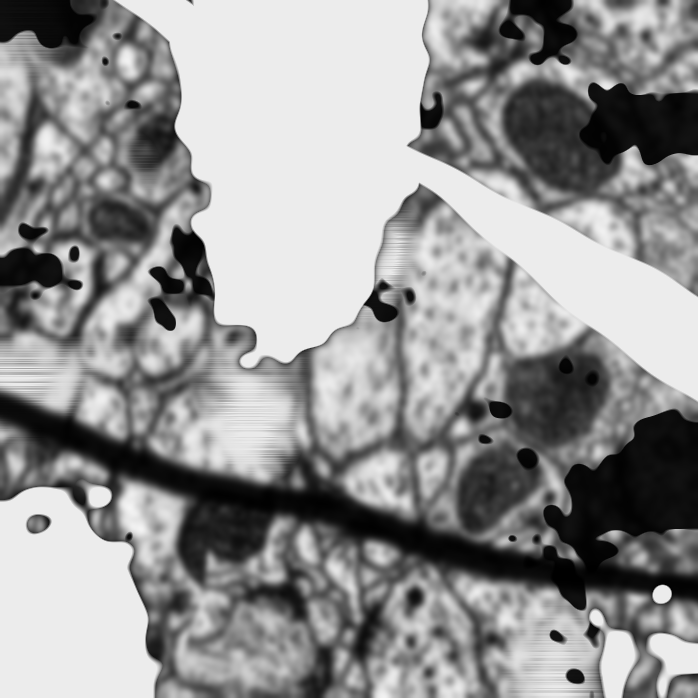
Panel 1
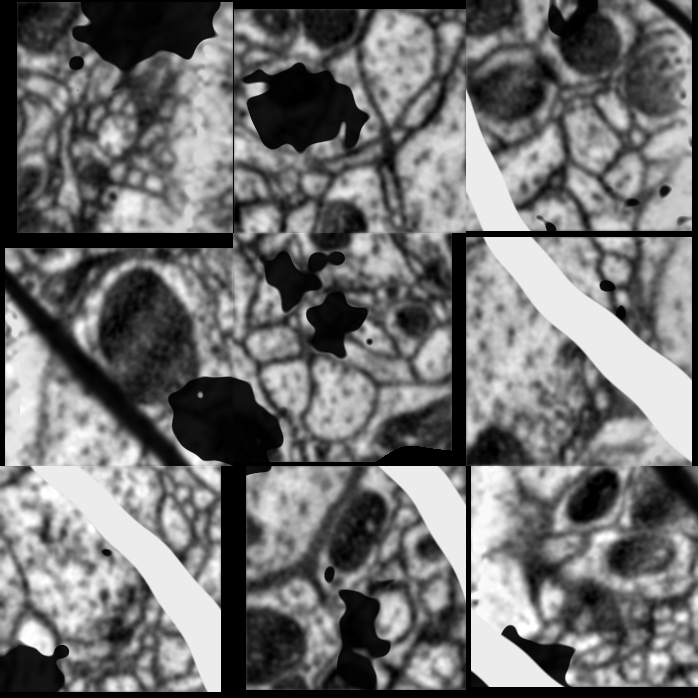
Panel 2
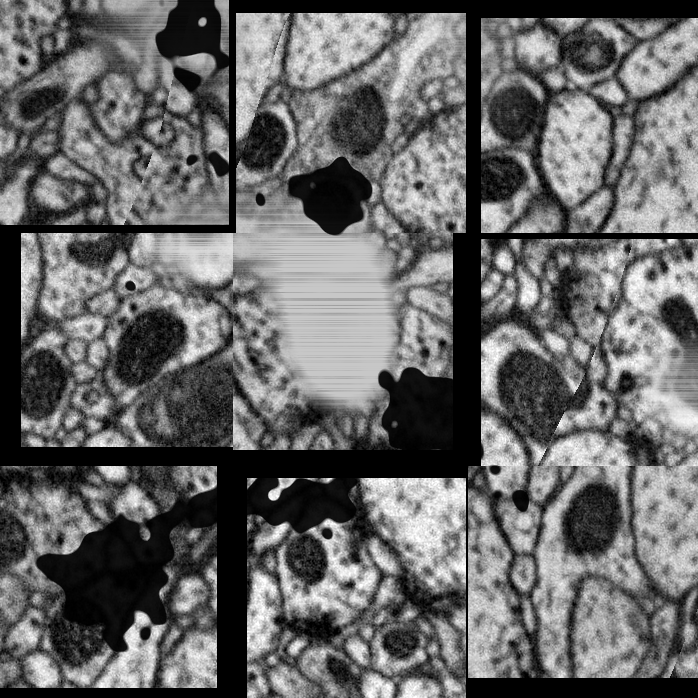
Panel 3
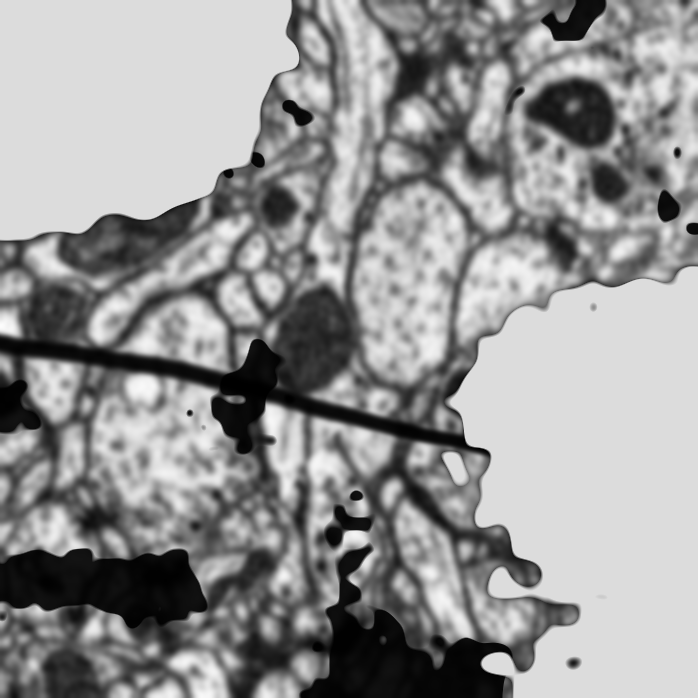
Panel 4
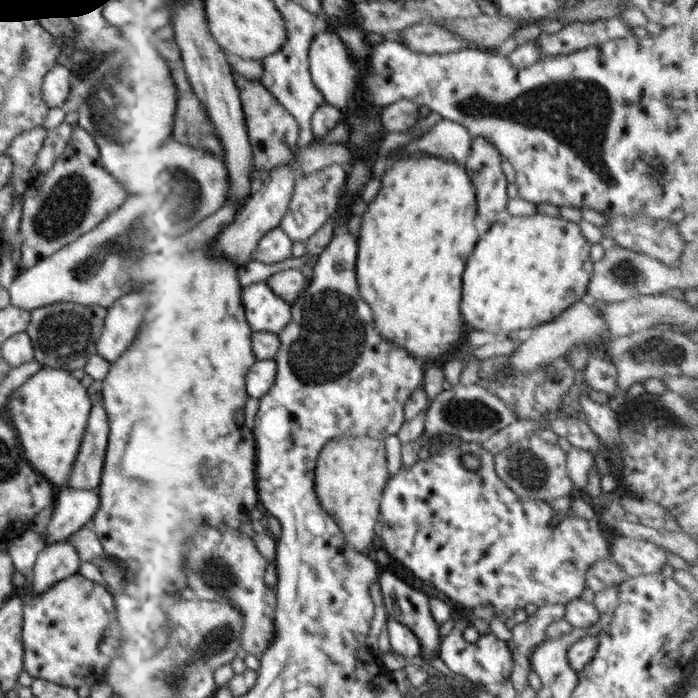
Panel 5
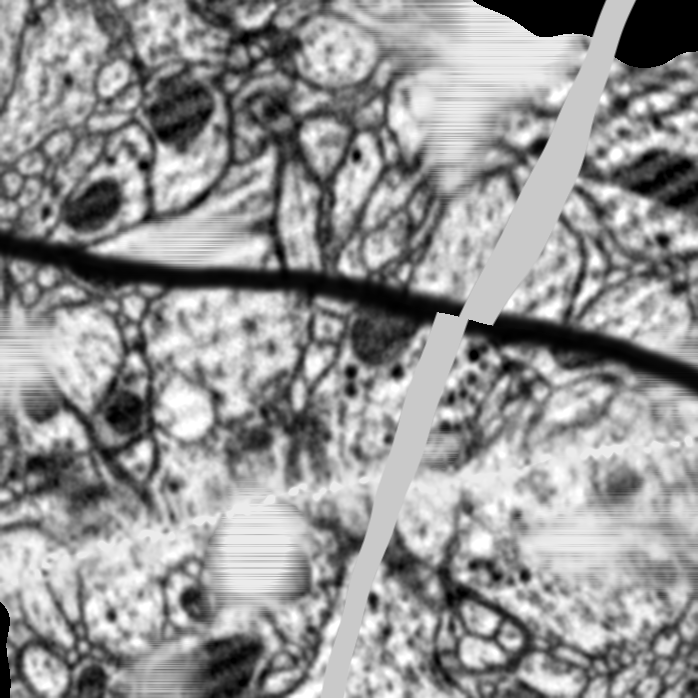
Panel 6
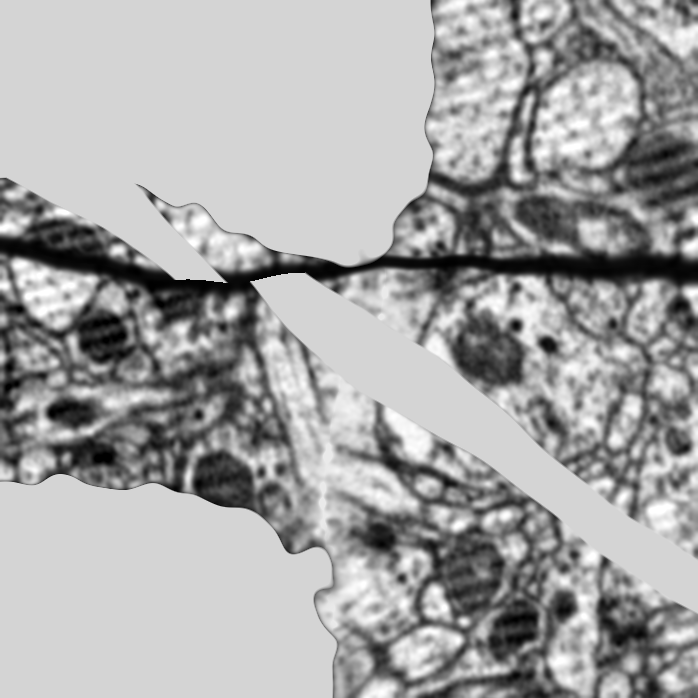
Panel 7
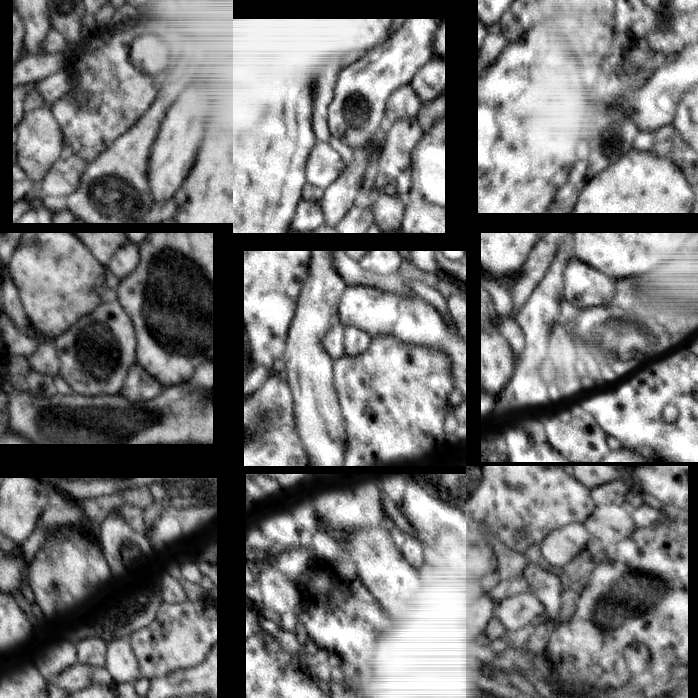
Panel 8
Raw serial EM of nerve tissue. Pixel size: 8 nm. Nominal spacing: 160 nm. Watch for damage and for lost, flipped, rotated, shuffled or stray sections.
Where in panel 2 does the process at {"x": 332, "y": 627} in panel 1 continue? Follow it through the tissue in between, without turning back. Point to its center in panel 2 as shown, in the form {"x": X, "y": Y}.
{"x": 118, "y": 133}

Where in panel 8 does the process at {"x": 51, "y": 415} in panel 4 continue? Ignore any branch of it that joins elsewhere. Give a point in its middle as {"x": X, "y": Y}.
{"x": 59, "y": 279}

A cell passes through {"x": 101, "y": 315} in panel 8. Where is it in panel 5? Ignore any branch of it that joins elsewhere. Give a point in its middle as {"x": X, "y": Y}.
{"x": 88, "y": 468}

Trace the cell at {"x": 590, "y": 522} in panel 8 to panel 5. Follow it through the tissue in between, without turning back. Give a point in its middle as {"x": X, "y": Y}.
{"x": 636, "y": 557}

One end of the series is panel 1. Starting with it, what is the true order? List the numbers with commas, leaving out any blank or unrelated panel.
1, 2, 3, 4, 5, 6, 7, 8

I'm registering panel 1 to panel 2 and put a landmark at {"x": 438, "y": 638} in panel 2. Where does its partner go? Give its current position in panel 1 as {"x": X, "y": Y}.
{"x": 104, "y": 310}

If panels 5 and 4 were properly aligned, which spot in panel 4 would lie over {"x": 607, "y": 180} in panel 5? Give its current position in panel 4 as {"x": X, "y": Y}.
{"x": 594, "y": 183}

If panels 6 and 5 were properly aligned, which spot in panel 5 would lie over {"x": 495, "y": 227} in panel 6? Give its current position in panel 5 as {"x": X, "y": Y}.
{"x": 431, "y": 176}

